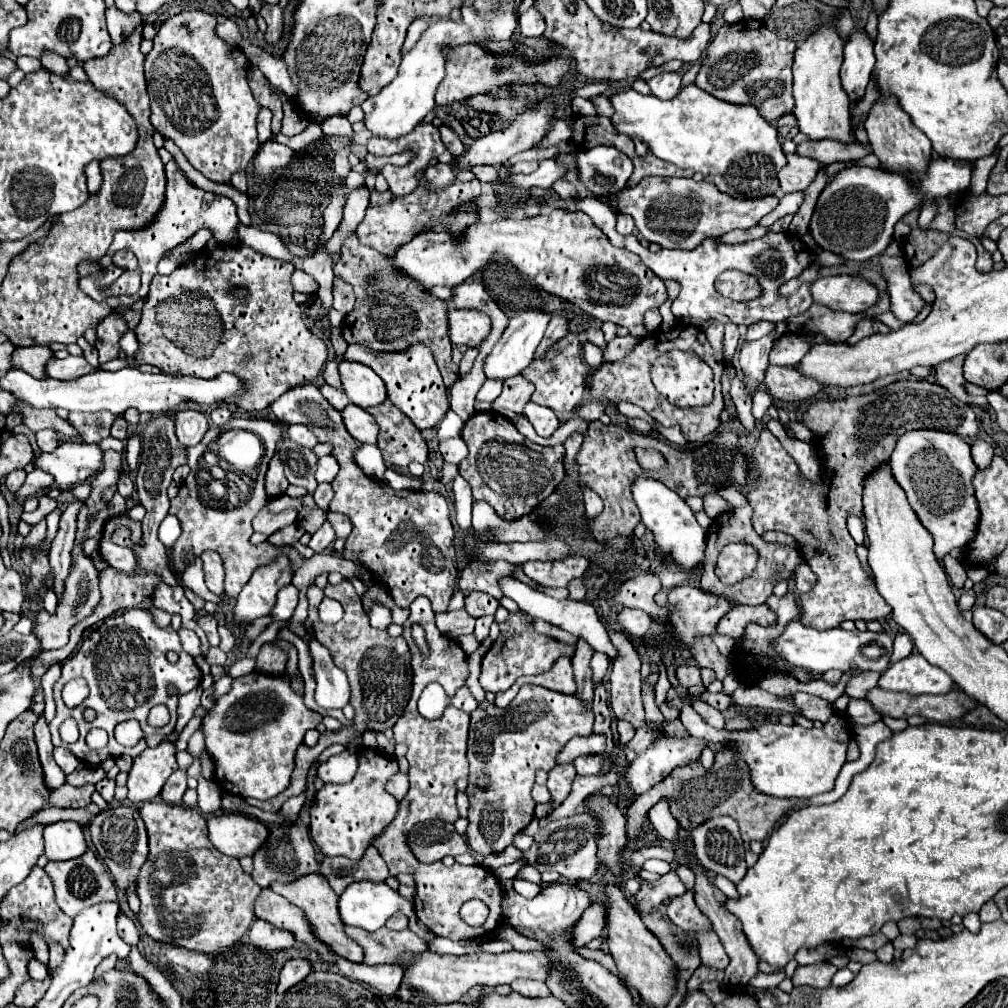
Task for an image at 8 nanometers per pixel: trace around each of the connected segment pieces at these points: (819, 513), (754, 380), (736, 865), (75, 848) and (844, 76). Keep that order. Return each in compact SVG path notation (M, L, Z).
M899 380L889 384L887 388L873 390L871 394L857 396L857 398L841 398L841 400L817 400L811 402L807 412L803 414L801 422L813 432L813 444L817 446L817 452L821 452L821 464L823 464L823 490L819 490L819 484L807 480L795 460L787 454L787 450L781 446L781 442L771 432L761 432L759 442L749 450L751 468L757 472L757 484L753 490L745 494L747 502L753 508L753 528L759 536L763 536L769 530L791 534L797 540L799 552L803 560L811 566L811 570L817 576L817 584L807 594L799 594L801 608L803 608L803 624L815 628L815 630L829 630L837 628L843 620L881 620L885 618L891 608L885 604L881 594L875 588L875 582L867 578L863 572L859 558L855 554L855 542L851 534L847 532L847 518L849 516L863 516L863 482L865 478L881 468L885 462L889 462L889 456L895 448L895 442L899 436L903 436L909 430L941 430L941 432L953 432L963 438L975 438L977 418L975 412L963 404L959 398L949 394L943 386L929 382L929 380Z
M763 336L755 342L745 342L739 352L739 366L743 370L743 384L749 398L755 396L759 386L763 386L765 372L769 368L769 350L773 348L773 340Z
M719 816L697 826L693 832L695 854L699 862L713 874L721 874L731 882L739 882L747 874L745 848L737 822Z
M55 822L43 830L45 856L49 860L73 860L87 852L83 828L77 822Z
M857 30L845 44L845 60L841 66L841 86L847 92L851 104L859 102L869 84L875 66L873 42L865 30Z

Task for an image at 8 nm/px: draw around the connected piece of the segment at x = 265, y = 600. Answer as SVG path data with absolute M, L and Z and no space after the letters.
M279 554L277 560L273 560L271 564L257 568L257 572L253 572L251 580L243 586L241 594L237 596L235 620L243 624L271 614L271 608L277 600L277 592L283 586L287 586L291 578L293 566L285 554Z

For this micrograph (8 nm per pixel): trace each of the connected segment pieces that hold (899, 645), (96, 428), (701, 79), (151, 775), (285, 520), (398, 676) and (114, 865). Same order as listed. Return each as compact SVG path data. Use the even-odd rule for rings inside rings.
M897 634L894 639L893 653L891 654L889 664L895 664L897 660L907 658L913 652L913 642L907 634Z
M69 412L67 414L67 420L73 422L75 428L81 428L83 442L101 442L103 438L107 438L117 418L119 418L117 414L109 414L109 412L97 412L97 414Z
M741 20L719 28L707 46L695 84L715 98L731 104L753 104L765 120L773 122L793 110L793 54L795 42L769 32L759 20Z
M163 742L157 748L143 750L129 772L129 802L141 804L159 796L167 778L177 770L175 744Z
M261 508L261 512L253 518L253 528L255 528L255 532L263 532L263 534L271 536L277 530L293 524L295 520L297 520L297 510L293 510L293 508L283 510L279 514L273 514L267 508Z
M341 582L341 584L327 584L325 586L325 596L327 598L333 598L337 602L341 602L343 610L345 610L345 616L333 624L333 626L327 626L323 622L317 622L315 624L315 636L317 640L329 650L333 662L347 674L349 678L349 684L351 684L351 706L355 708L355 728L341 728L339 732L325 732L317 746L313 748L307 748L305 744L301 744L301 748L297 750L297 756L295 756L295 770L293 770L293 776L291 776L291 788L285 790L281 796L269 800L269 802L259 802L259 800L251 800L251 798L245 798L247 804L251 806L257 806L261 810L267 810L267 812L277 812L281 808L281 804L291 798L291 796L297 796L305 790L305 782L307 782L307 772L311 768L311 762L331 744L347 744L351 736L355 734L361 734L365 728L371 728L371 730L377 730L377 732L383 732L387 728L393 728L397 724L397 720L403 716L405 712L405 706L411 698L411 686L413 686L413 668L411 668L411 652L409 652L409 646L403 638L391 638L387 632L379 632L375 628L369 626L369 618L363 610L363 604L359 602L359 596L353 588L353 584L347 584L347 582Z
M117 806L117 808L109 808L105 812L99 812L91 820L89 832L91 832L91 842L93 842L99 858L109 868L115 884L121 890L125 890L127 886L135 886L133 880L135 880L141 864L145 862L145 856L149 854L147 832L145 832L145 824L143 824L139 812L131 806Z

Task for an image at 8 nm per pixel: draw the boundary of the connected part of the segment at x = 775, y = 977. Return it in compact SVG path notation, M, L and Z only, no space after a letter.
M784 971L775 974L760 972L749 982L749 985L758 989L777 987L785 977L786 974Z

